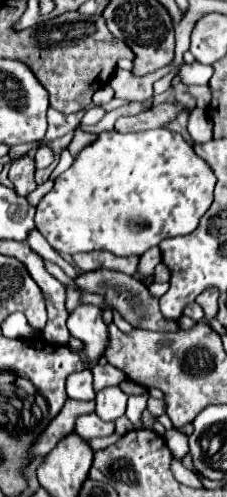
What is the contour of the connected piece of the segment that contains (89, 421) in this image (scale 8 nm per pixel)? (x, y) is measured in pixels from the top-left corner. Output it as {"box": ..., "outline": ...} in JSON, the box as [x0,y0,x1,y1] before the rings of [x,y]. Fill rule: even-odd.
{"box":[75,414,115,440],"outline":[[[85,414],[77,420],[75,434],[81,436],[83,440],[91,440],[91,438],[97,438],[97,436],[113,434],[113,428],[115,428],[113,422],[103,422],[97,414]]]}

